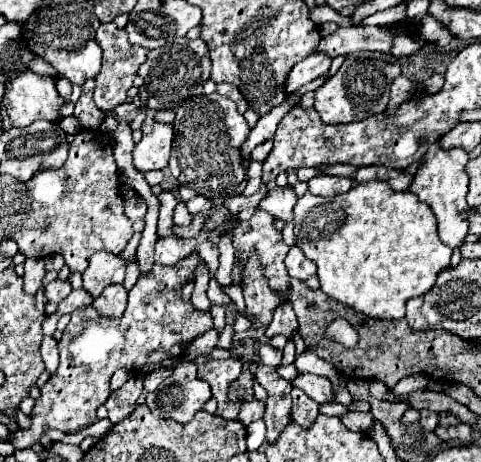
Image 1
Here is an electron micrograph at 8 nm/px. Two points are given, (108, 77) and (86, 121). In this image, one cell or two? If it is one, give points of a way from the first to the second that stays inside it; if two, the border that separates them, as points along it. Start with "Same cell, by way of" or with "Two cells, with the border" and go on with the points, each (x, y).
Two cells, with the border (95, 79), (95, 104), (98, 106), (98, 109), (106, 111), (107, 114)

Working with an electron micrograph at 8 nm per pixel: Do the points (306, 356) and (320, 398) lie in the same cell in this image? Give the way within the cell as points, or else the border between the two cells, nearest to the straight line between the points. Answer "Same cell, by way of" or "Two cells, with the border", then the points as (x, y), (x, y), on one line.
Two cells, with the border (300, 373), (309, 373), (317, 376), (325, 376), (325, 378), (328, 378), (331, 381), (331, 384), (333, 385), (333, 392), (335, 393)

